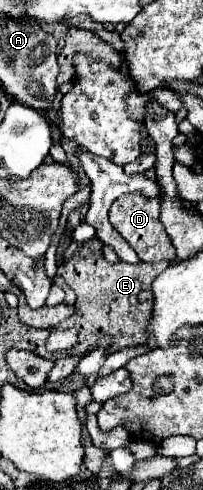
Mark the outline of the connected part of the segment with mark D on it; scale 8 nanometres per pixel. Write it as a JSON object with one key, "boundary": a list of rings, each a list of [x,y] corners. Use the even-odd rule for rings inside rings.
{"boundary":[[[124,194],[118,198],[110,208],[110,222],[120,232],[120,236],[134,248],[142,262],[160,262],[160,260],[174,260],[176,248],[170,242],[162,222],[160,222],[160,202],[144,198],[140,194]]]}

